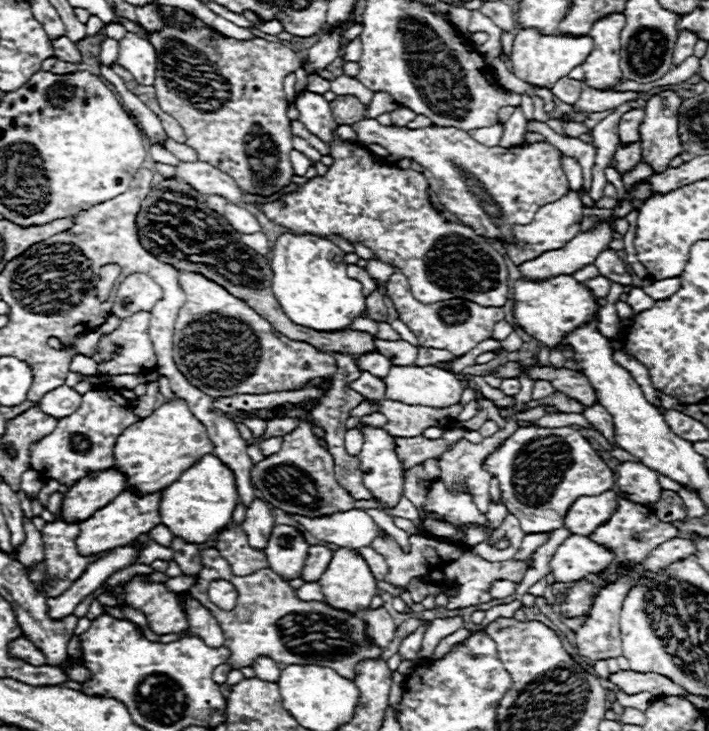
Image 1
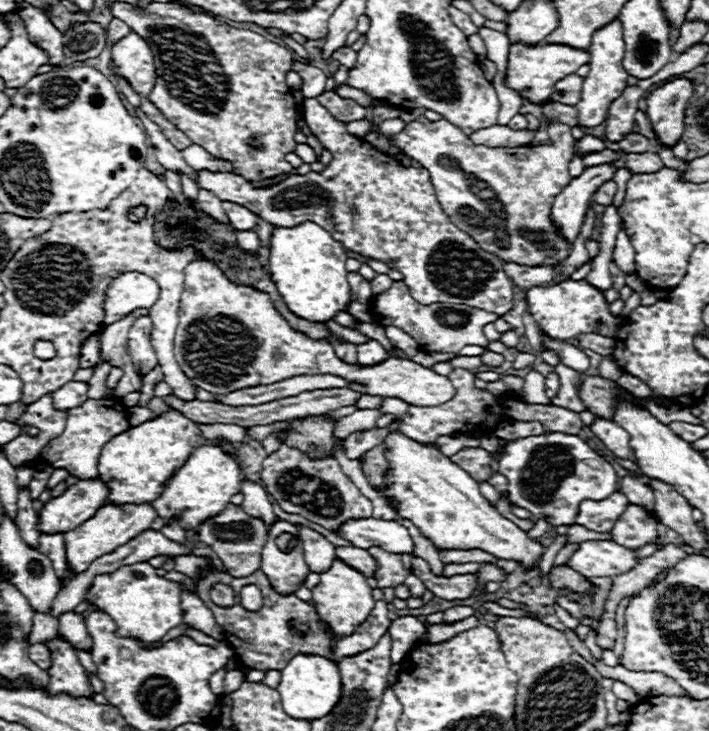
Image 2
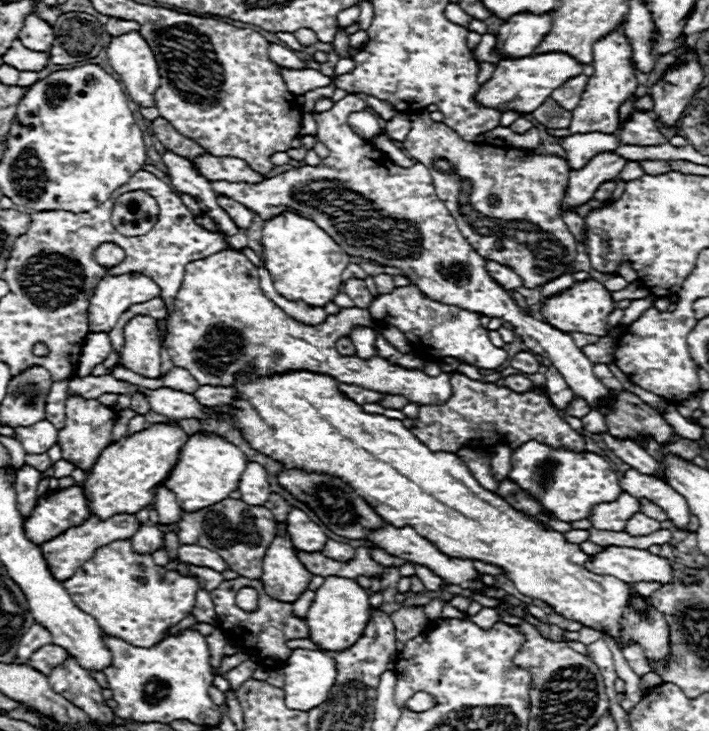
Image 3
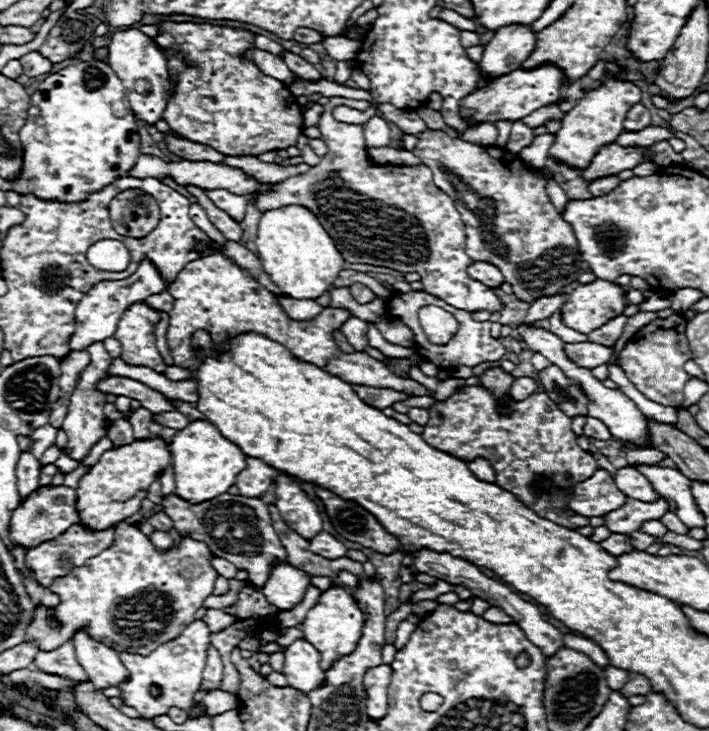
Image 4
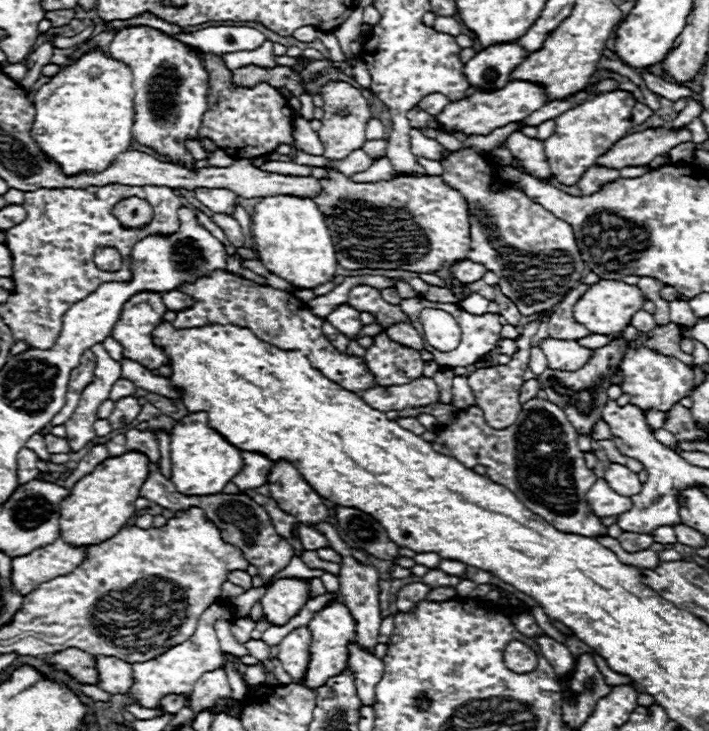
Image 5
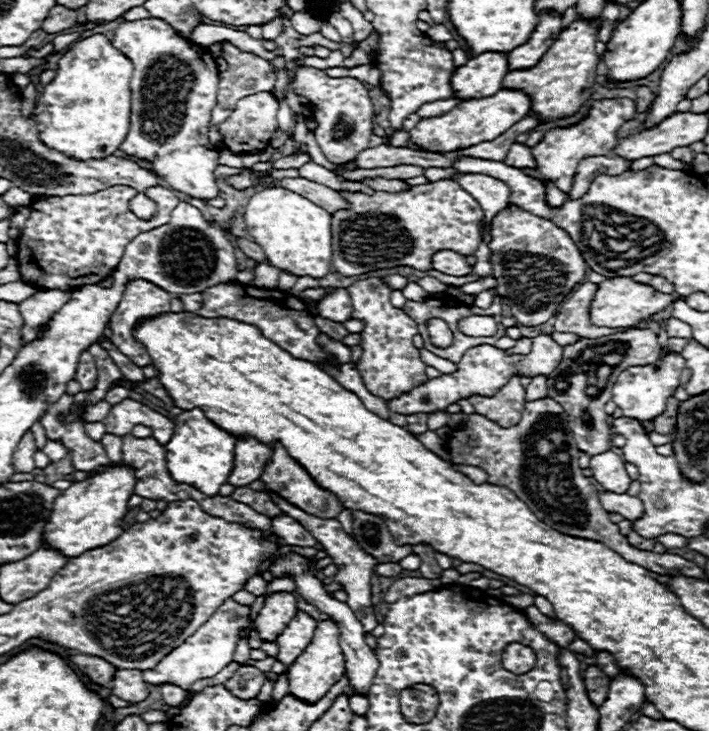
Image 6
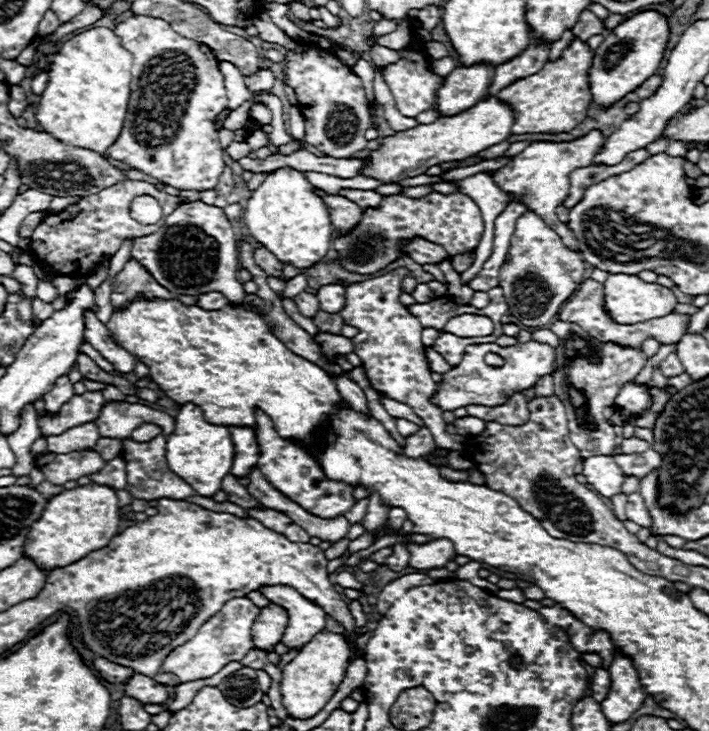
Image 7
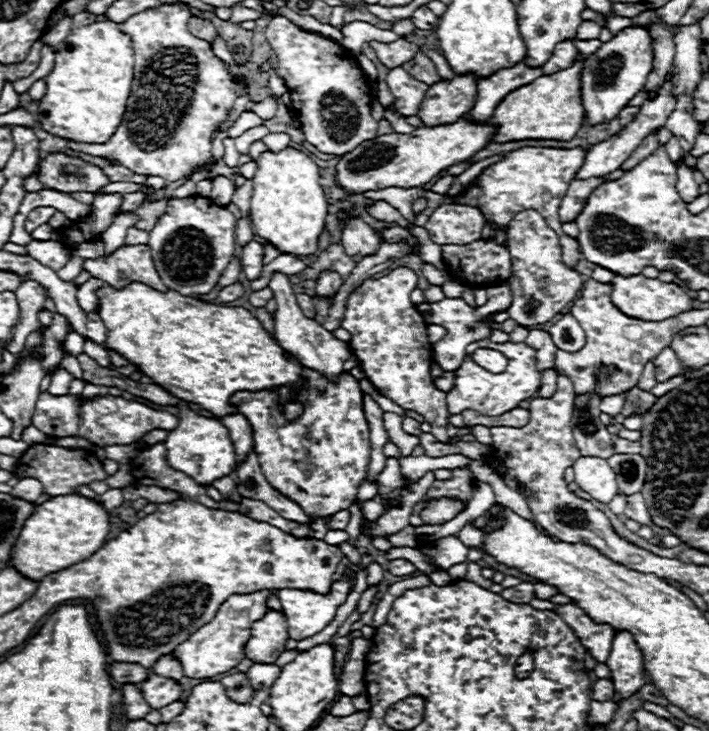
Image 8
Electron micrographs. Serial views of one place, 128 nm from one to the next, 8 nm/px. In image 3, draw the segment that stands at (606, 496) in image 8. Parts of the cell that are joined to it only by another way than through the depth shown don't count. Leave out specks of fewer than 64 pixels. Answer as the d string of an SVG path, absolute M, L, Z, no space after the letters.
M630 468L620 478L620 486L624 492L632 494L634 498L646 498L646 500L654 502L656 506L660 506L662 510L666 510L666 514L674 526L678 526L682 530L688 528L690 510L688 510L686 500L676 490L672 490L668 484L664 484L662 480L640 474L638 470Z

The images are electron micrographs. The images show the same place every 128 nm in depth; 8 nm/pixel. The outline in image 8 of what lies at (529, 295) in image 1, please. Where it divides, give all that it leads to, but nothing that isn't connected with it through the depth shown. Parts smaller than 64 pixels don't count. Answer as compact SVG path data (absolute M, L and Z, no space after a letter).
M642 274L634 276L614 276L614 306L618 306L626 316L642 318L642 320L666 320L670 316L676 316L680 312L692 310L692 298L686 294L686 290L674 282L662 282L658 278L646 278Z

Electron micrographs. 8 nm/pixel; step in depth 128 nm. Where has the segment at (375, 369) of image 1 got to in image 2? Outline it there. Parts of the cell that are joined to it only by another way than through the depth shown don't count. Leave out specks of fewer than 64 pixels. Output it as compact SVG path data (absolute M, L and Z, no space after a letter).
M366 340L356 348L358 348L358 364L362 366L374 366L374 362L382 362L382 358L388 358L386 350L376 340Z

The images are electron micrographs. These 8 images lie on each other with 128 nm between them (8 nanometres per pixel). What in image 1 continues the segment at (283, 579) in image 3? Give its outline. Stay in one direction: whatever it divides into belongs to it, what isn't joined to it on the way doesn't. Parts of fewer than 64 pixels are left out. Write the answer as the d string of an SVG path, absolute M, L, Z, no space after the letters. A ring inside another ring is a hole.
M278 524L272 530L272 536L270 536L264 552L268 558L268 568L272 572L282 576L284 580L294 580L294 578L300 578L300 574L302 574L304 560L308 556L308 542L304 540L304 536L296 528ZM282 536L292 536L294 544L288 548L282 548L278 544L278 540Z

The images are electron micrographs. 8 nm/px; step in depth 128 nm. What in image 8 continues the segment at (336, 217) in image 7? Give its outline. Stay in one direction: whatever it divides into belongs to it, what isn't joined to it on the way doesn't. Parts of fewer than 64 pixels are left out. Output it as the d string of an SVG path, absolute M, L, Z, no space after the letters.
M340 216L346 220L346 224L342 226L342 246L346 250L348 256L372 256L378 252L380 248L380 238L374 234L374 230L364 224L362 220L358 218L346 218L346 216Z

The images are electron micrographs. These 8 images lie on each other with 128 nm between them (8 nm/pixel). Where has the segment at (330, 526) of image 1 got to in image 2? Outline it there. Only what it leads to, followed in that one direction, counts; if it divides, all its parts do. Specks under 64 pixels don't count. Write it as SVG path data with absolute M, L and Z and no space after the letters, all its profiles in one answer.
M360 518L350 520L342 526L338 536L350 540L354 546L370 548L378 546L392 554L412 554L414 542L406 526L396 520L376 520L376 518Z

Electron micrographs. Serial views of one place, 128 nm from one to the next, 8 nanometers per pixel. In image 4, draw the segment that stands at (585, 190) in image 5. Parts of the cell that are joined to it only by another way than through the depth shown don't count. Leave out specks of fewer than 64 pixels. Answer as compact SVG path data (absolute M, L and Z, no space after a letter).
M616 174L612 176L604 176L604 178L596 178L588 184L588 190L592 192L592 196L602 196L602 194L608 194L610 190L614 190L614 186L618 186L620 178Z

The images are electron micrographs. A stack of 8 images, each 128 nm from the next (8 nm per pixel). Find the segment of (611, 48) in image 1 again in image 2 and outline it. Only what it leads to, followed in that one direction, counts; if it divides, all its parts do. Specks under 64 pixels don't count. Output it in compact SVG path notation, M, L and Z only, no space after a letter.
M618 20L610 22L608 26L604 26L602 30L598 30L598 34L594 34L594 42L590 44L590 72L584 78L584 86L582 86L582 96L580 102L576 104L578 108L578 126L584 128L594 128L604 124L606 116L608 116L608 108L610 104L622 94L622 90L628 86L628 74L622 68L622 56L624 56L624 40L622 40L622 26Z

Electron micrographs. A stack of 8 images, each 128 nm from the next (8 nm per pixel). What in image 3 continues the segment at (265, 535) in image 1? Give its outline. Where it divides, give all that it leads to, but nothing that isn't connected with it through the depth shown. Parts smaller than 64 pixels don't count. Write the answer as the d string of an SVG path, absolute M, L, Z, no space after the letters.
M248 462L246 470L242 472L238 490L242 494L242 502L250 506L264 506L264 502L270 498L268 472L260 464Z

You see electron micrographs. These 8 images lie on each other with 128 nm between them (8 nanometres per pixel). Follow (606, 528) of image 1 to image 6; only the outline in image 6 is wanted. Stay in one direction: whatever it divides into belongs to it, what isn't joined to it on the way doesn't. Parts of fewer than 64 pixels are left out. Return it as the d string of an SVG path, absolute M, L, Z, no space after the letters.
M664 534L662 538L656 538L660 544L664 544L666 548L682 548L686 546L686 538L678 536L678 534Z

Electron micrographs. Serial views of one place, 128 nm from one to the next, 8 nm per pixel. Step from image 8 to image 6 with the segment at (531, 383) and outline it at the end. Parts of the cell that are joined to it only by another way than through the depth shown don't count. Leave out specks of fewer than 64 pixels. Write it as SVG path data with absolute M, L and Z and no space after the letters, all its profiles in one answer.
M546 334L532 338L532 350L528 354L506 354L504 350L498 350L496 346L474 346L456 364L456 372L442 374L440 378L432 378L426 384L416 386L410 394L402 394L400 398L388 400L388 408L390 412L398 412L398 414L446 410L446 406L460 402L462 398L470 398L472 394L494 396L514 374L532 376L532 378L540 374L550 374L560 360L562 360L562 346L556 344Z

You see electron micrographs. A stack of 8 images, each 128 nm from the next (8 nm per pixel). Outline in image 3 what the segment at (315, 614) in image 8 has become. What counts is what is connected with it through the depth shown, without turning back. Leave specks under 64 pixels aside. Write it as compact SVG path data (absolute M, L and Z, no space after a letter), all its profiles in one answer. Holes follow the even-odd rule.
M194 544L180 546L180 560L188 562L188 564L196 564L196 566L206 566L216 572L228 570L228 564L218 554L214 554L212 550L206 550L202 546L194 546ZM296 648L284 662L284 692L286 706L294 710L310 710L322 704L334 686L334 658L320 650Z

